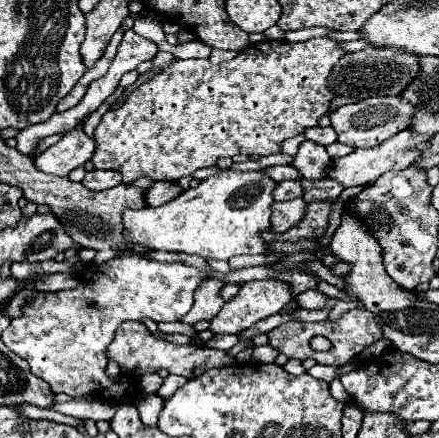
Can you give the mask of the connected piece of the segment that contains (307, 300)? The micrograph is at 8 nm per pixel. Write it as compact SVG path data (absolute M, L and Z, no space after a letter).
M307 290L307 292L297 296L297 302L301 308L309 308L309 310L323 308L325 306L325 294L319 290Z

